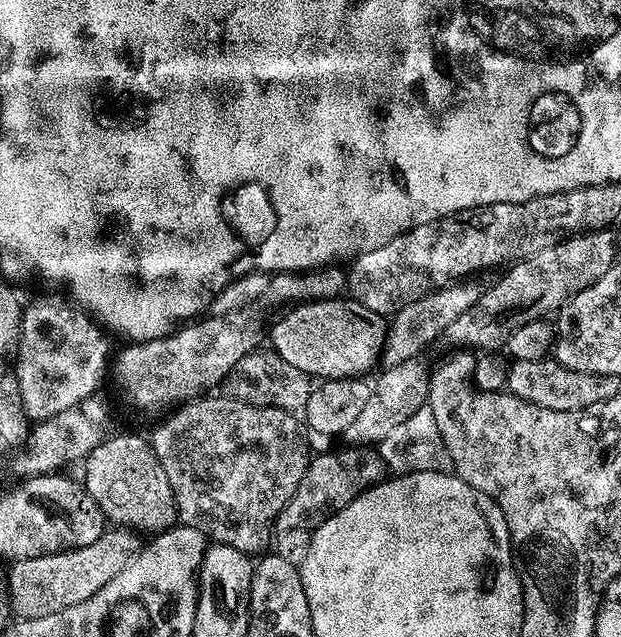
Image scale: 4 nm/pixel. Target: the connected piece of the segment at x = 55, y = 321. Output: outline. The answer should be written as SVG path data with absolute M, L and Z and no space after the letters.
M42 299L39 303L34 303L31 307L27 306L22 313L22 332L18 338L18 346L16 348L16 356L18 355L18 379L16 375L16 386L18 395L22 399L22 409L25 418L30 421L41 421L43 419L51 419L53 415L60 411L67 411L73 407L78 406L79 403L91 398L95 394L94 391L102 383L102 378L106 375L106 366L112 363L112 355L110 359L110 343L105 339L105 334L97 335L94 332L95 324L92 322L91 316L85 310L79 309L77 306L71 305L69 307L66 303L61 303L58 299Z

